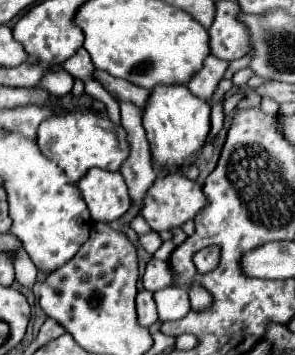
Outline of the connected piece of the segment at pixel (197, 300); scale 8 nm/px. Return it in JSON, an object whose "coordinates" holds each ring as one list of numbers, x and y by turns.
{"coordinates":[[197,281,187,285,187,295,189,295,189,301,193,305,193,311,205,311,205,309,209,309,213,305,211,293,207,289,203,289]]}

